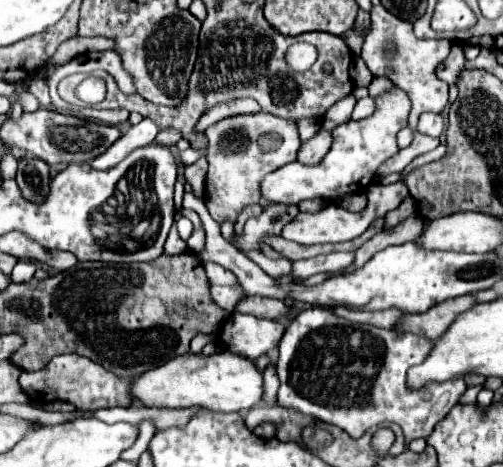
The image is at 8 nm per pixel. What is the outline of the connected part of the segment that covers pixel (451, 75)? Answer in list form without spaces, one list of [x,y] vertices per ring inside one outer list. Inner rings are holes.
[[[454,45],[452,51],[450,51],[450,57],[448,57],[446,61],[442,61],[442,65],[438,65],[436,75],[438,75],[442,81],[446,81],[448,85],[452,85],[452,83],[456,83],[458,73],[460,73],[464,61],[466,61],[466,57],[464,57],[462,47],[460,47],[460,45]]]

